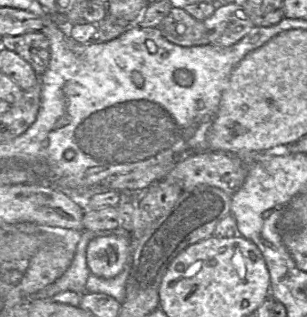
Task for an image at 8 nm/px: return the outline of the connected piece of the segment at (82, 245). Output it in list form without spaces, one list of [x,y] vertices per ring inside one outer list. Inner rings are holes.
[[[81,236],[80,241],[77,244],[72,264],[65,274],[53,284],[28,298],[51,298],[64,291],[72,291],[80,294],[87,293],[85,292],[85,285],[91,273],[87,266],[86,249],[90,241],[90,238]]]

